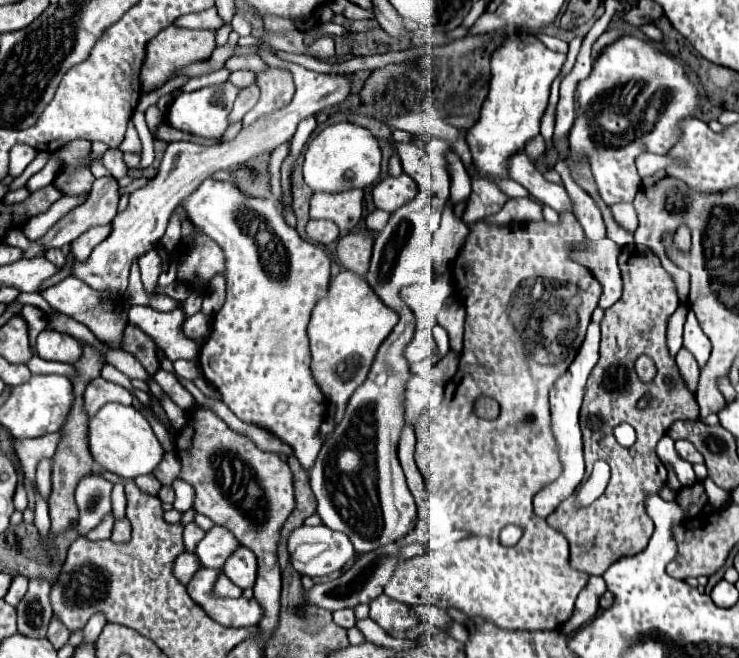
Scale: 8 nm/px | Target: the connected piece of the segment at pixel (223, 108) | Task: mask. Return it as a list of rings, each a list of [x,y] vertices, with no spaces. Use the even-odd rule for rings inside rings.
[[[224,82],[222,86],[208,86],[208,88],[200,88],[194,92],[182,92],[168,106],[166,122],[180,132],[188,132],[188,134],[194,134],[200,138],[208,138],[208,140],[220,138],[224,134],[224,130],[228,128],[226,118],[230,114],[230,106],[234,104],[236,94],[238,94],[238,88],[228,82]]]

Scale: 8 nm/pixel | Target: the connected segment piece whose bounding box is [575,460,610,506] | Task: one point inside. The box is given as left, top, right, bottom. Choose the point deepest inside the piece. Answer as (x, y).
(596, 484)

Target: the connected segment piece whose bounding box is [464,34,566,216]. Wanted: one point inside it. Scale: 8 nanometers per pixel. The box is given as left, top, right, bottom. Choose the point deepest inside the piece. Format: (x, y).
(523, 68)

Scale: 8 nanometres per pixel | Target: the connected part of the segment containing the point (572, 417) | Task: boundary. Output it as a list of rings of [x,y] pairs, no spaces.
[[[590,322],[588,326],[588,334],[586,340],[582,344],[582,350],[578,352],[578,358],[574,358],[574,362],[570,364],[570,370],[566,372],[566,376],[562,376],[556,384],[554,390],[550,390],[550,406],[552,406],[552,424],[556,424],[556,438],[558,438],[558,448],[560,448],[560,458],[562,458],[562,474],[548,484],[546,488],[542,488],[536,496],[534,496],[534,512],[542,518],[546,518],[552,510],[556,510],[556,506],[566,500],[568,496],[572,496],[576,492],[576,488],[580,486],[582,478],[586,479],[586,460],[582,454],[582,432],[580,432],[580,424],[578,424],[578,416],[580,416],[580,408],[582,408],[582,398],[584,398],[584,390],[586,390],[586,380],[592,372],[592,368],[598,362],[598,344],[600,344],[600,326]]]

